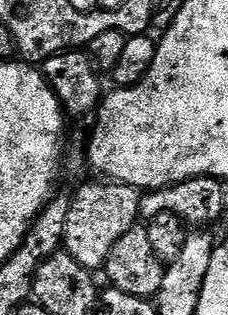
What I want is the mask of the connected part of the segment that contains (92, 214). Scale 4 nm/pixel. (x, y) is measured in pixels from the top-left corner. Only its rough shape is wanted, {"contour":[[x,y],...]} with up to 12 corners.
{"contour":[[122,182],[73,191],[64,239],[91,272],[140,218]]}

